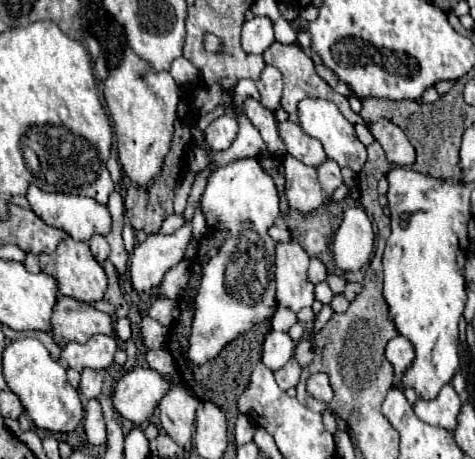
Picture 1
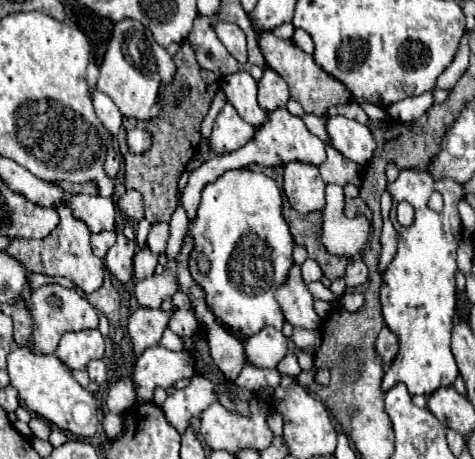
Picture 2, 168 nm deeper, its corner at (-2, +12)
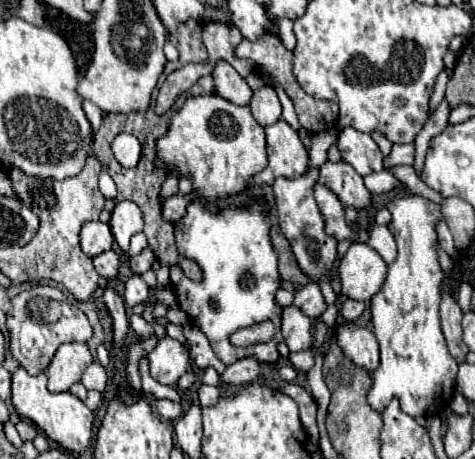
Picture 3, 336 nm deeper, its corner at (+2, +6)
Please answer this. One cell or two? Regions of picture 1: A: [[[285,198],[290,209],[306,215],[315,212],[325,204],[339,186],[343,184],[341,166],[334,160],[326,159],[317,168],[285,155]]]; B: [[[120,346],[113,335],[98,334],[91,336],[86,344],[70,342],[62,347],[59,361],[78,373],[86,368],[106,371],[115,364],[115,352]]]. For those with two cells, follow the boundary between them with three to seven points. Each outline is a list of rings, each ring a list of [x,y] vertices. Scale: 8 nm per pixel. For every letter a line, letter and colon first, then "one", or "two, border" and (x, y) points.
A: two, border (317, 168), (316, 176), (318, 182), (328, 195)
B: one

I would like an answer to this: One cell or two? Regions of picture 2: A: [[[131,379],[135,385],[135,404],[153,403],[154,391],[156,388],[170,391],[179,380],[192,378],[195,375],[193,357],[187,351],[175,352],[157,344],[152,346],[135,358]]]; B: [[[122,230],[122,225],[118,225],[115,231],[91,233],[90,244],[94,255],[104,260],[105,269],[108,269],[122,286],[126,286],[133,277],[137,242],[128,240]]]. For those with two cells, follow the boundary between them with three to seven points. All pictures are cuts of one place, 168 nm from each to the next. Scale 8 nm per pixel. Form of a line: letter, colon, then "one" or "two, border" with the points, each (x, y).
A: one
B: two, border (115, 230), (114, 242), (107, 249), (104, 259)

